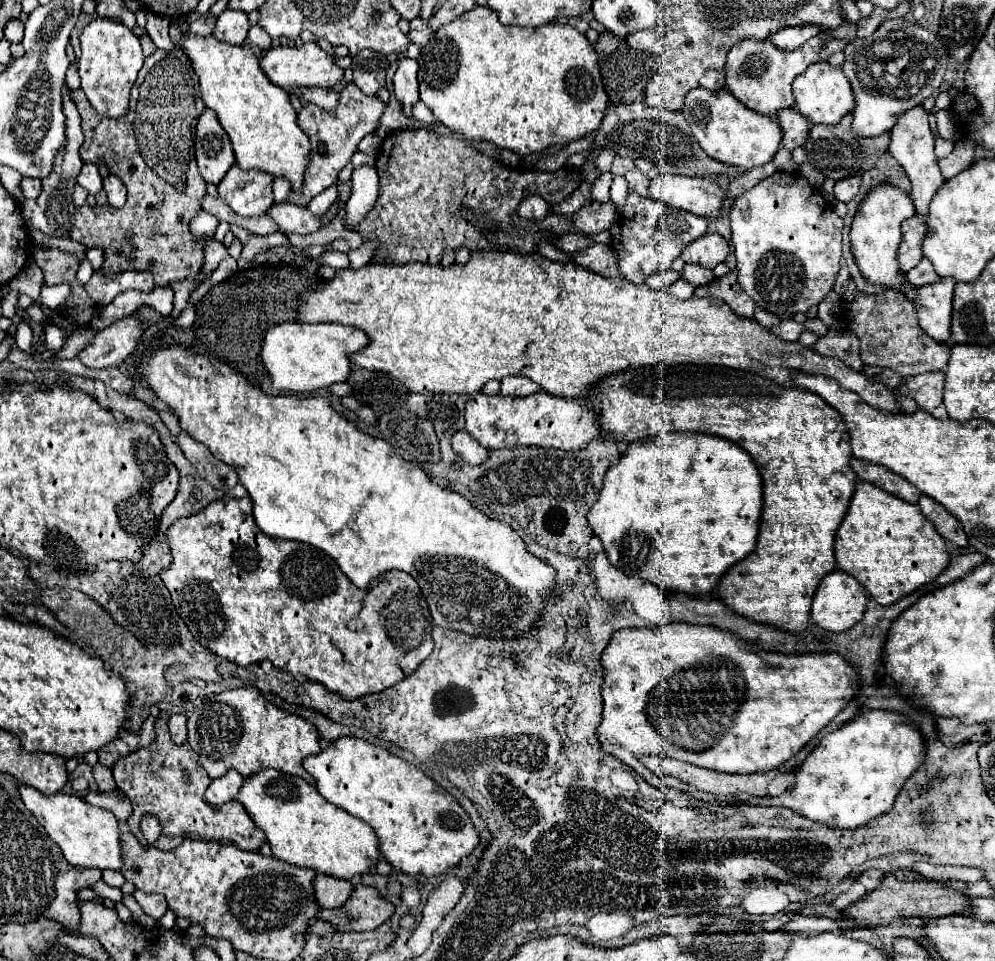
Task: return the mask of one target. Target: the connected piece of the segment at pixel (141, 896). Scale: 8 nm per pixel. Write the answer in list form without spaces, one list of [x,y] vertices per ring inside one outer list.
[[[135,891],[133,897],[135,897],[135,901],[139,903],[139,907],[143,909],[143,913],[149,915],[149,917],[153,917],[153,919],[157,919],[157,921],[167,913],[167,901],[165,901],[163,895]]]

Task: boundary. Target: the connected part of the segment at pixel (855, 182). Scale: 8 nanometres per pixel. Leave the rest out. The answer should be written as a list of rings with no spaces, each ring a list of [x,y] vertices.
[[[845,177],[841,181],[835,183],[835,199],[839,201],[851,201],[857,191],[859,191],[859,185],[861,185],[861,179],[859,177]]]

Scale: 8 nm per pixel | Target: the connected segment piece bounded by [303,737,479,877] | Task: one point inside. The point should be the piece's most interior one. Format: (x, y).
(422, 830)

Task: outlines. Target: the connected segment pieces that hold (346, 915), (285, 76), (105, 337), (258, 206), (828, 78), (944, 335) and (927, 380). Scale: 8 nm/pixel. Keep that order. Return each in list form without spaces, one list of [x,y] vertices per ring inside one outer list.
[[[363,883],[355,885],[349,901],[337,909],[321,909],[319,917],[333,923],[341,933],[343,931],[371,931],[381,923],[389,921],[395,911],[395,905],[381,897],[375,887]]]
[[[313,41],[301,43],[301,45],[279,45],[279,47],[271,47],[269,51],[265,51],[265,55],[259,61],[261,71],[279,87],[285,87],[287,91],[291,87],[333,87],[341,81],[343,77],[343,69],[339,69],[335,65],[335,61]]]
[[[137,315],[119,319],[97,333],[97,337],[87,345],[77,357],[89,369],[103,369],[111,365],[121,365],[137,347],[141,337],[141,327]]]
[[[233,165],[233,169],[221,179],[217,189],[219,189],[219,197],[235,213],[245,215],[245,217],[253,217],[253,215],[263,215],[273,205],[271,183],[273,183],[273,177],[271,175],[263,175],[263,171],[241,171],[237,165]]]
[[[819,61],[819,63],[809,65],[805,69],[805,73],[801,73],[793,81],[793,97],[795,97],[793,109],[797,113],[807,117],[811,123],[825,123],[825,125],[839,123],[841,117],[847,115],[855,105],[847,77],[843,75],[843,71],[839,67],[833,67],[827,61]]]
[[[939,279],[915,289],[915,309],[923,331],[941,343],[953,343],[949,337],[951,327],[951,301],[955,279]]]
[[[935,371],[935,373],[921,373],[921,375],[911,375],[905,377],[899,385],[899,393],[905,397],[911,397],[919,407],[929,411],[937,419],[947,419],[947,409],[943,405],[943,383],[945,383],[945,373]]]

